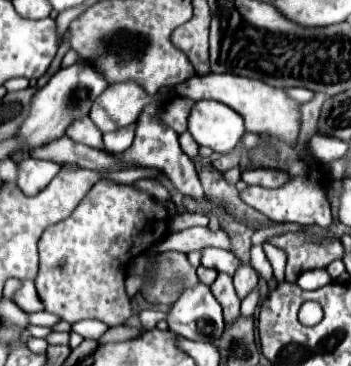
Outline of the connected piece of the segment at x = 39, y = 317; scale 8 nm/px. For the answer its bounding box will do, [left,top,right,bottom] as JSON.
[30,312,60,326]

